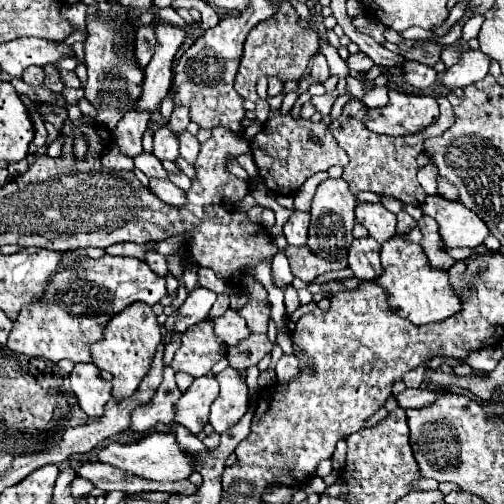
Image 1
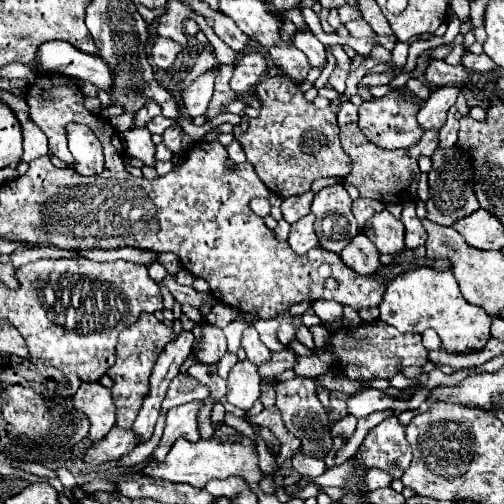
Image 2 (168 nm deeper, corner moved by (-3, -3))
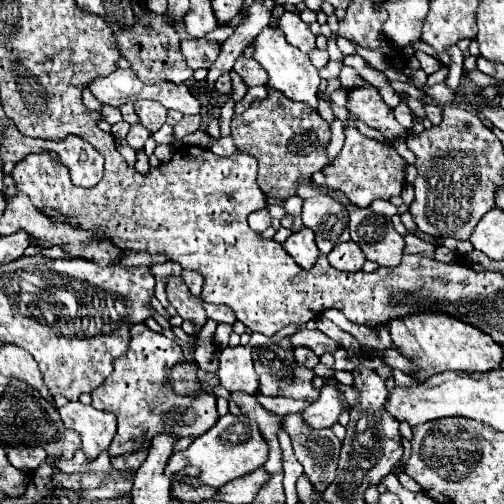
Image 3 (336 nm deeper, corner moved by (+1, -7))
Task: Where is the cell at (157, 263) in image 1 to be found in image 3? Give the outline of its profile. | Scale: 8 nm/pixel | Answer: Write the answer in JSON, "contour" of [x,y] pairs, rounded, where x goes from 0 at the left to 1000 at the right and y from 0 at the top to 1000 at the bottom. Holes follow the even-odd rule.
{"contour":[[[405,603],[405,615],[413,623],[413,631],[429,635],[429,639],[448,639],[448,643],[464,643],[468,627],[460,619],[460,611],[452,607],[421,607],[421,603]]]}

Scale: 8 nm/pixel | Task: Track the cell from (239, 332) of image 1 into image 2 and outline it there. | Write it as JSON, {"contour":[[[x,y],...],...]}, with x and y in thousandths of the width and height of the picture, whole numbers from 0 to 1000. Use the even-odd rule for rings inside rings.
{"contour":[[[488,651],[488,655],[484,655],[484,663],[480,663],[480,690],[484,690],[492,714],[504,718],[504,722],[520,722],[520,718],[536,714],[536,702],[540,702],[540,698],[516,679],[512,659],[508,659],[504,651]]]}

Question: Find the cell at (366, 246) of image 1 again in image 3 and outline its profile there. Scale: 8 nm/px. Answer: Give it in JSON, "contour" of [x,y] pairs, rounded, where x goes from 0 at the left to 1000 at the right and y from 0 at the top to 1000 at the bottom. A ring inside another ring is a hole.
{"contour":[[[698,476],[683,484],[667,484],[647,512],[655,528],[663,528],[667,536],[687,536],[687,540],[710,540],[718,536],[718,524],[726,520],[722,504],[714,500],[714,492],[706,492],[706,484],[698,484]]]}

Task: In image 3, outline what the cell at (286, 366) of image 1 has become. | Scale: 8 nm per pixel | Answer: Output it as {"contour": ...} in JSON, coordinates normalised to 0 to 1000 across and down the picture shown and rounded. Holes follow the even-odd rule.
{"contour":[[[567,821],[567,853],[579,869],[583,905],[603,925],[627,976],[643,976],[667,948],[675,873],[655,849],[619,853],[603,841],[595,821]]]}

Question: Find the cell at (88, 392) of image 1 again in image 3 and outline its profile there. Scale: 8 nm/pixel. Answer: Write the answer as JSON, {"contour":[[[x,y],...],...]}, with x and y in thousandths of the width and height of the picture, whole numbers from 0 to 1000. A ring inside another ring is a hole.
{"contour":[[[135,798],[119,813],[119,829],[131,849],[159,861],[163,885],[159,893],[175,913],[190,913],[190,905],[214,893],[226,861],[230,861],[230,825],[214,817],[198,817],[183,806],[167,806],[163,798]]]}

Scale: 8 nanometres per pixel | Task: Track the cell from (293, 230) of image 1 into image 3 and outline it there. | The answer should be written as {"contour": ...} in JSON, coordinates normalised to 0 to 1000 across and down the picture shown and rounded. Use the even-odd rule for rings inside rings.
{"contour":[[[599,452],[595,460],[579,464],[563,484],[560,492],[583,512],[583,520],[603,532],[603,536],[615,536],[631,508],[635,508],[635,496],[627,492],[627,480],[623,480],[623,464],[611,456],[611,452]]]}

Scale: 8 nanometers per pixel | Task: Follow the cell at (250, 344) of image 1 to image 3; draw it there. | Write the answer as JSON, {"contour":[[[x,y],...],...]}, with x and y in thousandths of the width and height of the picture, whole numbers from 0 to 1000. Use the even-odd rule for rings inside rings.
{"contour":[[[587,687],[583,690],[583,710],[587,710],[587,722],[611,726],[611,730],[623,730],[635,718],[635,710],[607,687]]]}

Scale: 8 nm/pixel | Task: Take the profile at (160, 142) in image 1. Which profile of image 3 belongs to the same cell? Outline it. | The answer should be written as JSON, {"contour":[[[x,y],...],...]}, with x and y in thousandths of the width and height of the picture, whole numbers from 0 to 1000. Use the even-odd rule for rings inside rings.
{"contour":[[[365,230],[357,238],[357,246],[345,250],[345,274],[357,282],[365,270],[397,258],[397,246],[401,246],[401,234],[397,230]]]}

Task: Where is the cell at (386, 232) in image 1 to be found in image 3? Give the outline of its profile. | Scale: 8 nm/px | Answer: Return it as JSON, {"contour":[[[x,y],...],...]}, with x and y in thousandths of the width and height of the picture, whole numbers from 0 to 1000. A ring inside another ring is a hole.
{"contour":[[[694,409],[694,468],[726,504],[726,516],[750,528],[790,528],[802,500],[802,472],[778,452],[778,440],[746,429],[734,413]]]}

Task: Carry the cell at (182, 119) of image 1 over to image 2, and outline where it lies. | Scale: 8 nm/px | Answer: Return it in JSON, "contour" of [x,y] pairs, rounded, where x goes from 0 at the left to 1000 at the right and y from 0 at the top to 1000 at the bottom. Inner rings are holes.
{"contour":[[[421,139],[393,151],[385,159],[385,167],[377,175],[369,175],[369,183],[361,187],[361,210],[365,210],[365,222],[377,238],[405,226],[405,214],[413,210],[413,202],[421,194],[421,179],[425,179]]]}

